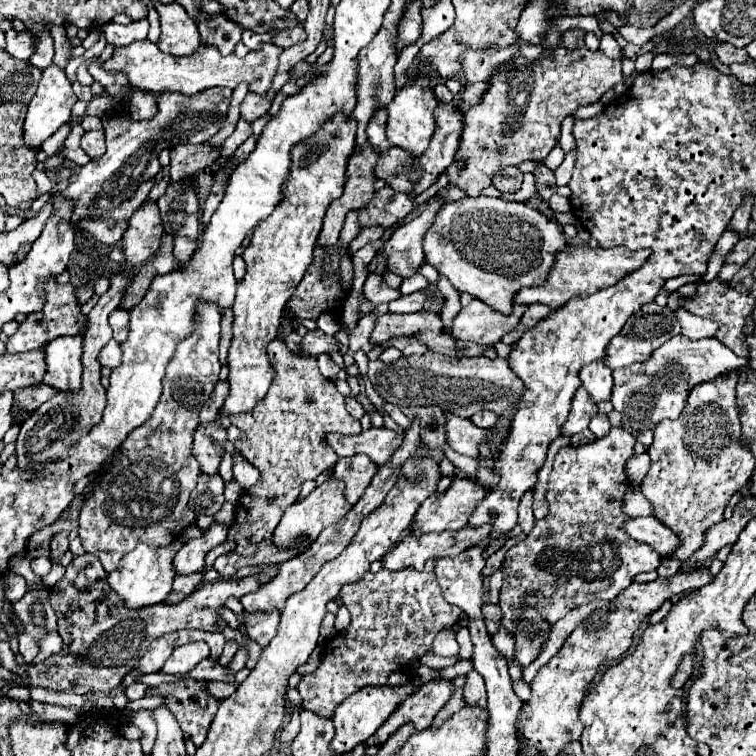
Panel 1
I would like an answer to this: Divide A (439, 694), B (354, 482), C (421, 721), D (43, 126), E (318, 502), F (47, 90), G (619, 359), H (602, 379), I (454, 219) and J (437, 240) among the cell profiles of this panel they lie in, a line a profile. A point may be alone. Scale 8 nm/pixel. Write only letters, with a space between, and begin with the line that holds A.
A C
B
D F
E
G
H
I J

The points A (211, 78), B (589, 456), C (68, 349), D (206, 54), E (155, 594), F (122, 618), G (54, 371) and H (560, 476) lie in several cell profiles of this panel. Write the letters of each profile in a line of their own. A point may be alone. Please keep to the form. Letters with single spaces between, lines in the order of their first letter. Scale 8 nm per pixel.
A D
B H
C G
E
F

